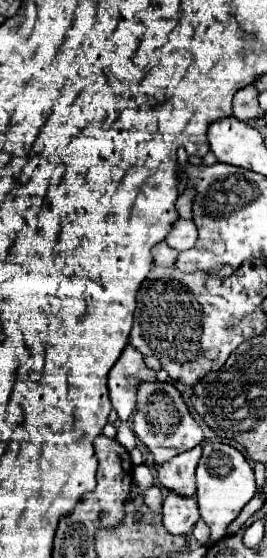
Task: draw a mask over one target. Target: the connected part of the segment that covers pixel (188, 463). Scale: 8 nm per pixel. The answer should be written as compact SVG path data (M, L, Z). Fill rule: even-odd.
M197 446L197 450L189 450L189 454L179 454L169 462L155 464L159 484L179 496L195 496L195 468L199 458L201 446Z

